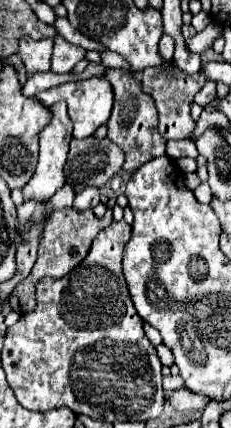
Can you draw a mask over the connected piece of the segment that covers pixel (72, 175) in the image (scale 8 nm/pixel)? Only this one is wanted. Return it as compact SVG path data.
M83 138L71 140L69 160L65 168L67 184L73 186L75 194L83 188L105 186L123 166L123 150L109 138Z

